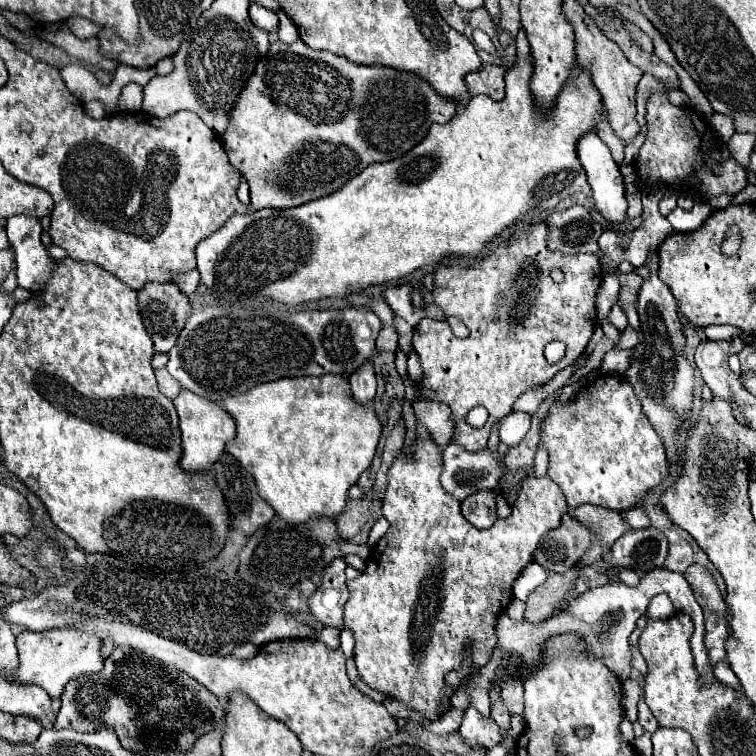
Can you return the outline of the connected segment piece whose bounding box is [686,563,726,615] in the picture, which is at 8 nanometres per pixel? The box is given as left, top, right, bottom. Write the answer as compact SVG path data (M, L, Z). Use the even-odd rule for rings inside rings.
M690 565L688 571L686 571L686 581L690 583L690 587L696 591L696 593L702 593L704 599L706 599L706 605L710 605L710 611L716 611L718 615L726 609L726 603L712 579L712 575L700 567L700 565Z

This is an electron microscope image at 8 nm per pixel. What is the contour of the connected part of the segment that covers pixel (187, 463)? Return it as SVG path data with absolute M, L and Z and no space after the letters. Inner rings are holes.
M182 391L174 399L174 405L180 417L180 431L182 431L182 457L178 461L180 469L210 471L212 465L222 457L226 443L236 437L234 421L230 421L230 415L226 415L226 411L222 411L218 403L202 399L190 391Z

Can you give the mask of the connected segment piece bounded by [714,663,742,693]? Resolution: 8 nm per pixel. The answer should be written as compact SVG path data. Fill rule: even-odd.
M720 663L718 669L714 669L714 675L716 675L716 679L718 679L722 685L728 685L728 687L732 687L736 693L742 693L742 687L740 687L740 683L738 683L738 677L736 677L734 671L728 667L728 663Z

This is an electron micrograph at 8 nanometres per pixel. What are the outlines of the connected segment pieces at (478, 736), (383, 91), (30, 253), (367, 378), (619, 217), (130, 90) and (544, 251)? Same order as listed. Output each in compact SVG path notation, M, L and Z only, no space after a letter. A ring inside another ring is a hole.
M470 707L464 713L459 733L462 735L465 743L468 743L470 746L492 749L494 745L500 743L498 725L490 717L480 715L474 707Z
M296 41L296 43L272 43L270 45L270 53L266 55L266 59L258 61L258 67L254 71L254 75L250 77L246 91L242 91L242 95L236 101L234 111L230 113L230 131L226 131L226 135L220 137L230 163L246 177L246 181L250 183L250 203L252 209L264 209L264 207L272 207L272 209L288 209L288 207L298 207L304 205L308 201L326 197L334 191L338 191L348 179L356 177L362 169L366 169L370 163L382 163L382 161L394 161L400 159L400 155L408 153L412 147L416 147L430 131L430 127L434 123L448 123L456 113L456 103L454 101L446 101L440 95L434 95L434 91L430 91L430 87L426 87L426 83L422 83L422 79L418 79L416 75L406 75L404 71L394 71L392 67L366 67L366 65L356 65L352 61L348 61L346 57L338 57L330 51L314 51L310 47L306 47L306 43Z
M28 215L10 217L6 223L6 233L16 253L18 287L32 291L34 287L38 287L38 279L46 275L46 267L54 263L40 241L40 221Z
M366 363L362 371L350 375L350 387L354 393L354 401L358 405L370 405L376 395L376 379L372 371L372 363Z
M588 131L586 135L582 135L582 139L578 141L578 147L576 147L576 153L578 153L578 161L580 165L584 167L586 175L588 175L588 185L592 187L592 195L594 195L594 203L598 207L598 211L610 221L610 223L624 223L626 219L626 209L628 209L628 203L626 203L626 197L624 197L624 181L622 181L622 175L620 175L620 169L618 165L614 163L612 155L610 155L610 149L606 147L606 143L598 137L596 131Z
M128 83L122 89L122 111L134 111L134 109L142 109L142 87L136 83Z
M536 223L526 231L514 233L508 241L500 243L494 251L488 253L482 261L472 267L438 267L434 273L434 301L438 301L440 309L446 317L460 319L470 335L460 339L452 333L450 323L424 319L414 329L414 351L420 357L422 379L416 383L416 397L442 401L452 409L452 417L456 423L456 431L452 443L464 447L466 451L482 451L486 449L486 441L490 429L496 421L512 413L514 401L536 383L548 383L558 371L570 367L586 349L588 339L592 337L596 323L596 289L602 283L602 265L592 253L576 253L564 255L552 251L548 247L548 223ZM552 269L560 269L564 273L564 281L556 283L550 273ZM550 341L564 341L566 355L556 365L548 365L542 351ZM482 405L488 409L490 417L482 429L474 429L466 423L466 415L472 407Z

